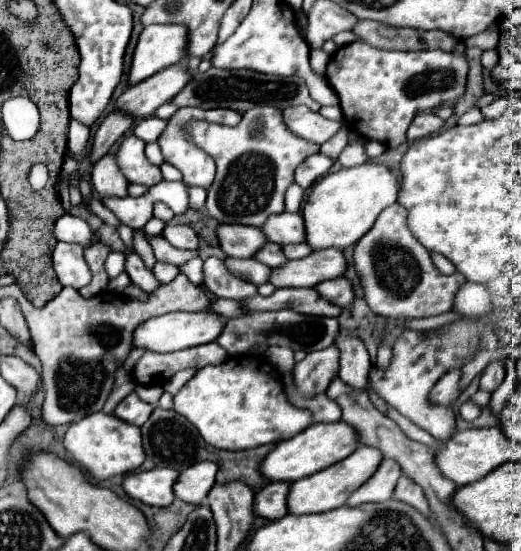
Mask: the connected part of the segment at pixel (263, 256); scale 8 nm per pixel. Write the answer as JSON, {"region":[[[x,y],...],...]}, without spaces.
{"region":[[[266,243],[262,247],[262,251],[258,251],[258,255],[254,255],[254,259],[268,265],[268,267],[278,267],[278,265],[286,263],[286,257],[284,257],[282,247],[278,243]]]}

